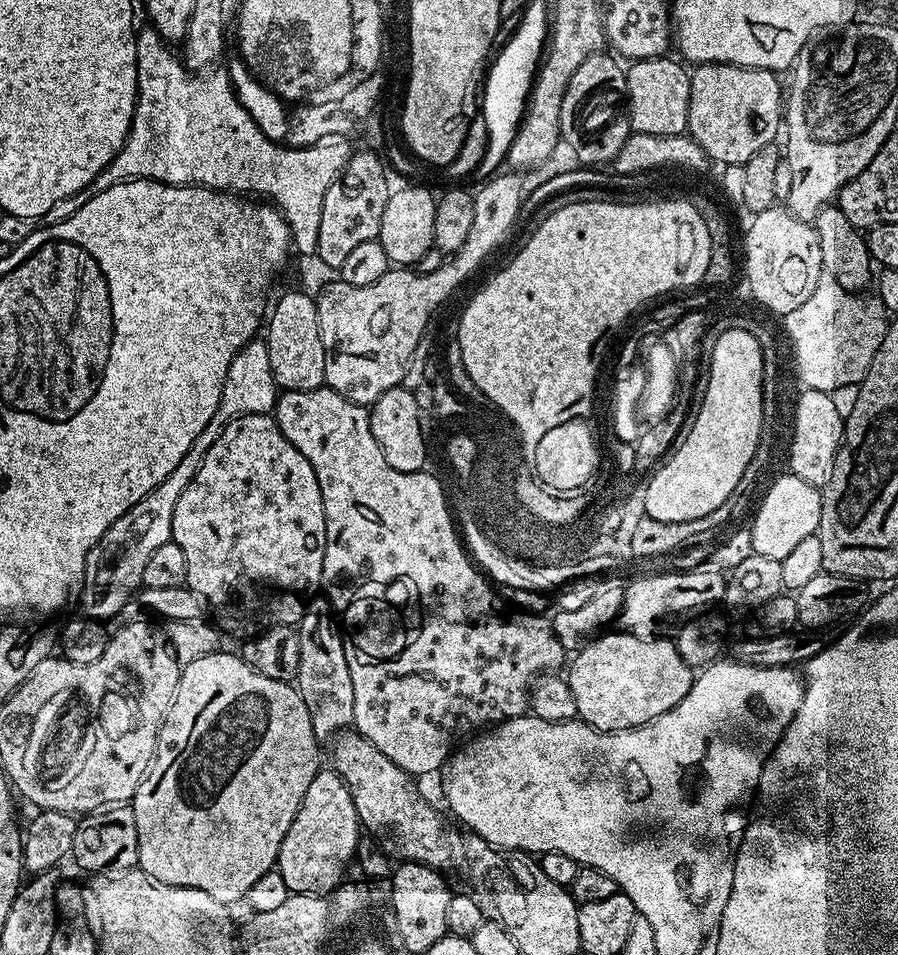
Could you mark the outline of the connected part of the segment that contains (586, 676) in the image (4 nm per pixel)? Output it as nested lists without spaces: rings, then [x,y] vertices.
[[[608,630],[597,636],[595,640],[591,640],[586,647],[571,657],[572,669],[566,672],[566,679],[568,689],[572,691],[576,703],[579,719],[585,724],[600,729],[601,732],[617,732],[650,722],[658,718],[658,714],[666,714],[666,710],[678,706],[678,702],[686,698],[694,679],[692,665],[684,661],[683,654],[676,648],[675,639],[656,639],[660,638]]]

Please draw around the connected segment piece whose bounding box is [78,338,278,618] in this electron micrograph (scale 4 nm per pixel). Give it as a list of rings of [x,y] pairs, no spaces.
[[[253,338],[246,346],[242,346],[242,350],[238,350],[238,354],[234,354],[234,358],[230,362],[230,370],[226,370],[226,382],[222,386],[222,398],[218,410],[214,410],[214,418],[210,418],[210,422],[206,422],[206,430],[202,430],[202,434],[198,434],[198,438],[194,438],[194,446],[190,446],[190,450],[186,450],[186,458],[182,458],[182,462],[178,462],[178,466],[174,466],[172,473],[154,491],[146,494],[146,498],[142,498],[142,502],[138,502],[130,511],[122,514],[122,518],[118,518],[118,522],[114,522],[114,526],[110,526],[110,530],[106,530],[106,534],[102,534],[100,541],[90,550],[84,567],[84,583],[78,592],[80,604],[84,607],[83,615],[85,617],[108,618],[104,616],[116,616],[127,606],[128,599],[131,596],[133,599],[134,593],[144,583],[142,570],[146,570],[146,561],[149,560],[150,554],[154,554],[154,550],[158,550],[158,546],[162,546],[167,540],[172,539],[174,506],[178,502],[182,490],[186,490],[186,486],[190,486],[190,482],[200,465],[200,459],[204,457],[206,450],[210,450],[210,446],[214,446],[220,431],[234,418],[249,416],[250,414],[262,416],[271,413],[276,407],[277,395],[276,379],[270,370],[268,345],[263,339]]]

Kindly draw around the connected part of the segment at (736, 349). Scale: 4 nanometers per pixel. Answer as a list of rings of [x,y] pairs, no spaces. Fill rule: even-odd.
[[[726,330],[714,345],[706,371],[708,381],[702,389],[704,397],[700,400],[696,417],[691,417],[682,439],[643,485],[643,515],[658,522],[686,523],[706,518],[711,511],[717,510],[734,493],[759,448],[765,421],[763,350],[759,339],[746,330]]]

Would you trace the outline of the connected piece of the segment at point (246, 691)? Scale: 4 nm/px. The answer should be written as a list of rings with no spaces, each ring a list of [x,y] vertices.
[[[221,650],[198,658],[197,661],[183,665],[180,669],[180,681],[174,702],[170,706],[164,725],[160,727],[160,736],[156,740],[156,755],[152,757],[152,765],[142,778],[138,790],[132,796],[130,807],[134,814],[134,826],[138,826],[138,867],[152,880],[166,882],[170,886],[186,886],[194,890],[206,890],[206,894],[218,898],[218,902],[229,906],[243,901],[246,890],[262,878],[262,874],[276,868],[276,859],[282,846],[282,838],[286,838],[286,830],[294,822],[306,794],[310,790],[310,782],[314,782],[318,771],[316,765],[316,747],[318,741],[306,702],[302,702],[300,693],[287,680],[266,678],[266,674],[258,674],[235,651]]]

